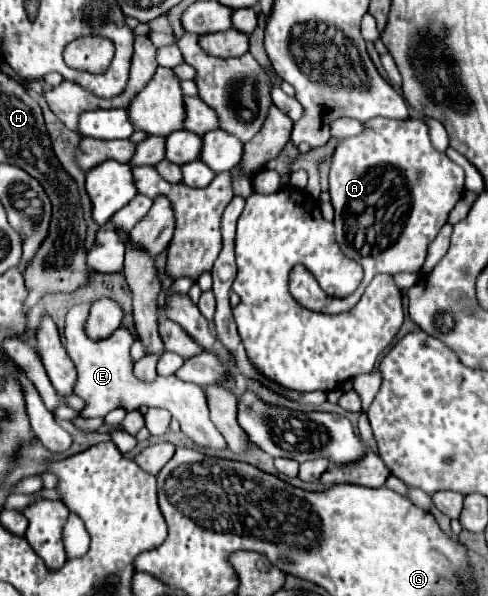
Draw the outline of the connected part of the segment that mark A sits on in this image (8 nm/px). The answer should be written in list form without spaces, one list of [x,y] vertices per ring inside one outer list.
[[[373,118],[367,124],[367,130],[359,136],[345,138],[333,152],[331,172],[329,172],[329,192],[331,204],[335,208],[335,238],[341,252],[353,260],[357,260],[363,270],[365,278],[363,284],[347,298],[333,298],[327,296],[313,274],[305,266],[295,266],[289,274],[289,292],[291,296],[303,306],[313,312],[323,314],[341,314],[351,310],[363,296],[367,284],[373,280],[375,274],[399,274],[399,272],[417,272],[425,258],[427,248],[435,240],[441,226],[447,222],[451,208],[463,196],[463,168],[453,164],[443,152],[437,152],[429,140],[429,126],[423,118],[409,118],[409,120],[387,120],[387,118]]]

